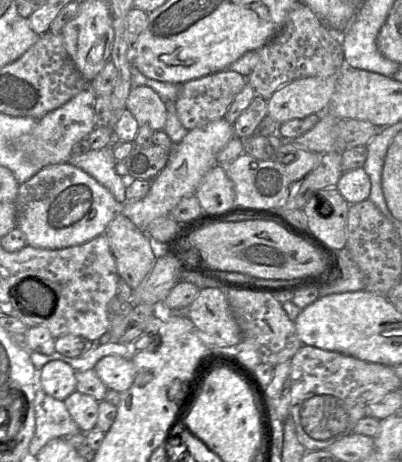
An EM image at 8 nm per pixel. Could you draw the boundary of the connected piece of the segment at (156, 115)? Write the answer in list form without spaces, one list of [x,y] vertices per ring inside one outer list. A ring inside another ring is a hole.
[[[147,86],[132,88],[125,108],[132,113],[140,127],[147,125],[154,131],[164,129],[167,110],[163,100],[153,89]]]

